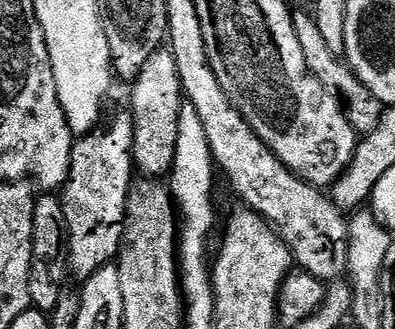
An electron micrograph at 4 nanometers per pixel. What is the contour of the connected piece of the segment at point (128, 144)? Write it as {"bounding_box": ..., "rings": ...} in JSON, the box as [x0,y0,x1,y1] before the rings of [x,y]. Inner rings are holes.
{"bounding_box":[60,112,136,284],"rings":[[[126,112],[108,118],[75,141],[70,149],[66,183],[60,188],[64,212],[62,225],[66,228],[64,257],[69,277],[74,277],[78,284],[87,282],[96,271],[117,259],[126,218],[126,201],[136,176],[133,162],[134,121]]]}

